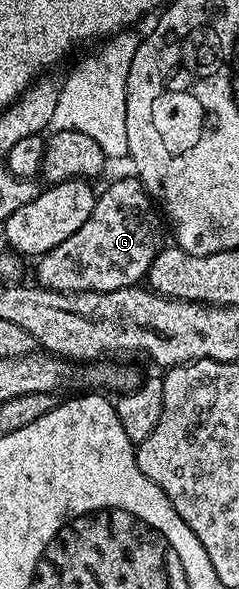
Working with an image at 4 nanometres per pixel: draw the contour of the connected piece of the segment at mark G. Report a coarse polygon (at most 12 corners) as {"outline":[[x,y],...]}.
{"outline":[[136,176],[97,194],[87,224],[36,259],[55,292],[136,286],[163,218]]}

